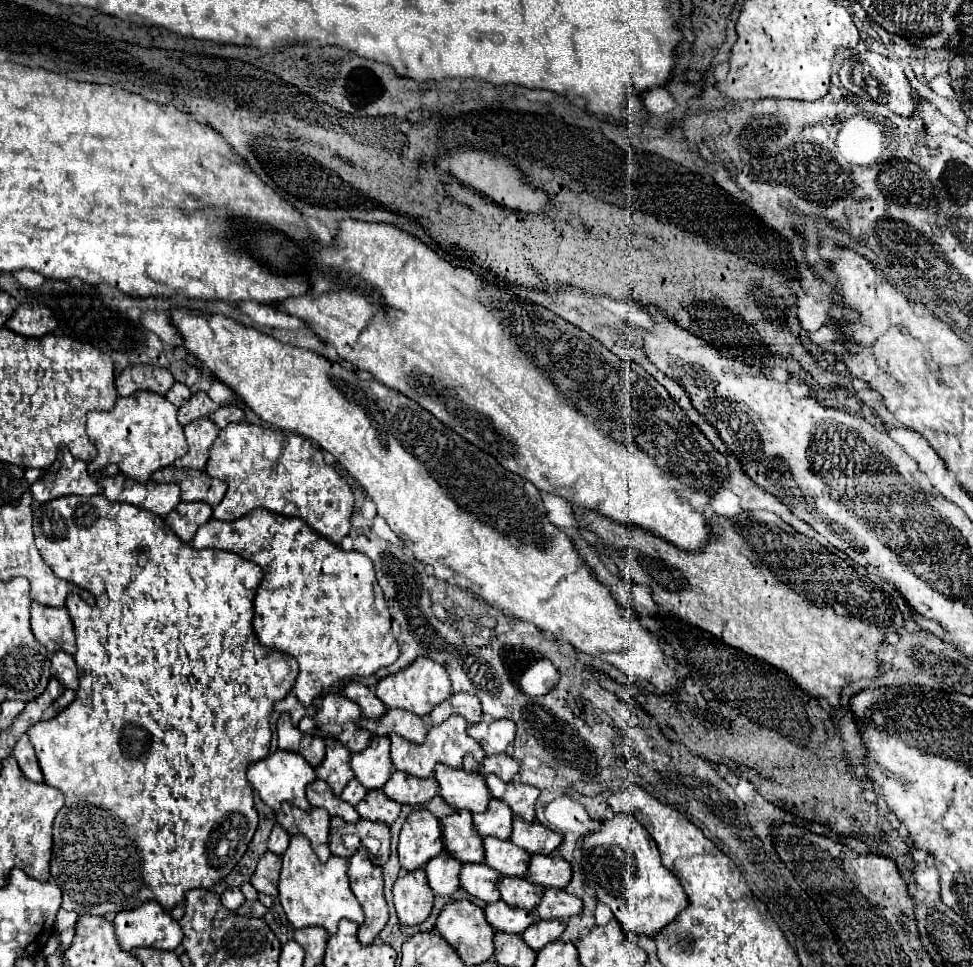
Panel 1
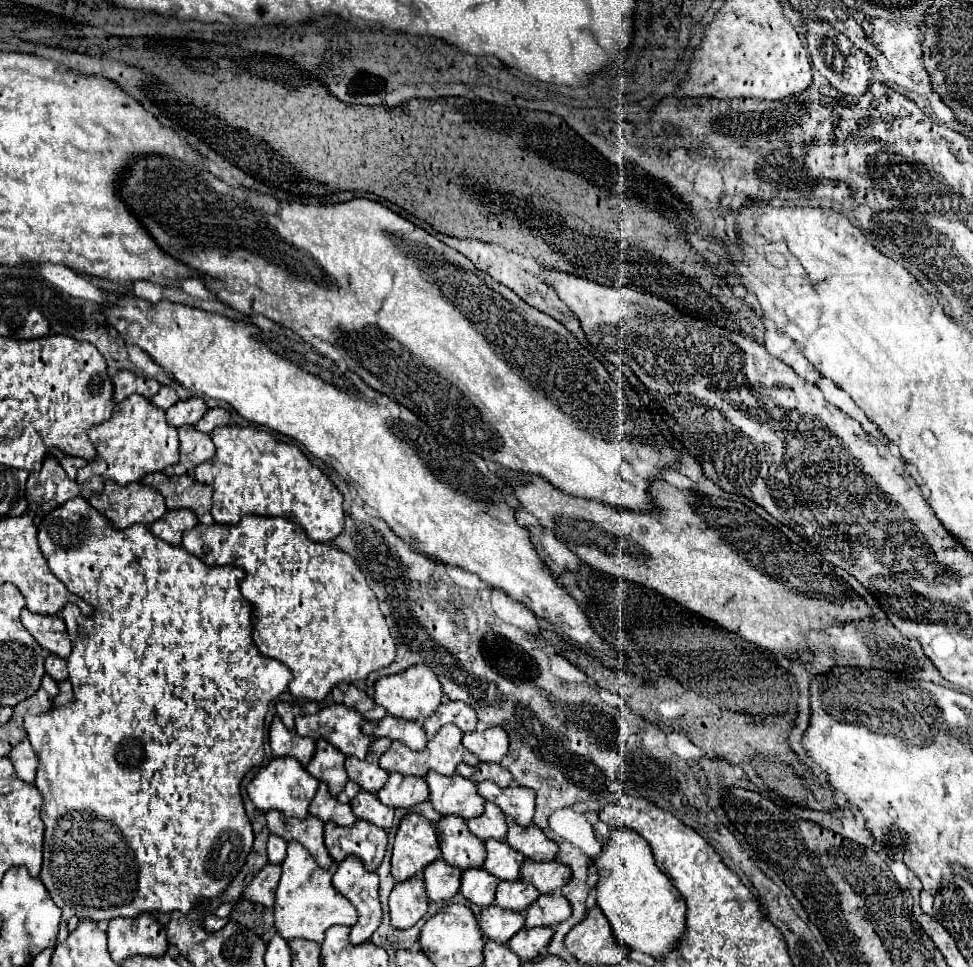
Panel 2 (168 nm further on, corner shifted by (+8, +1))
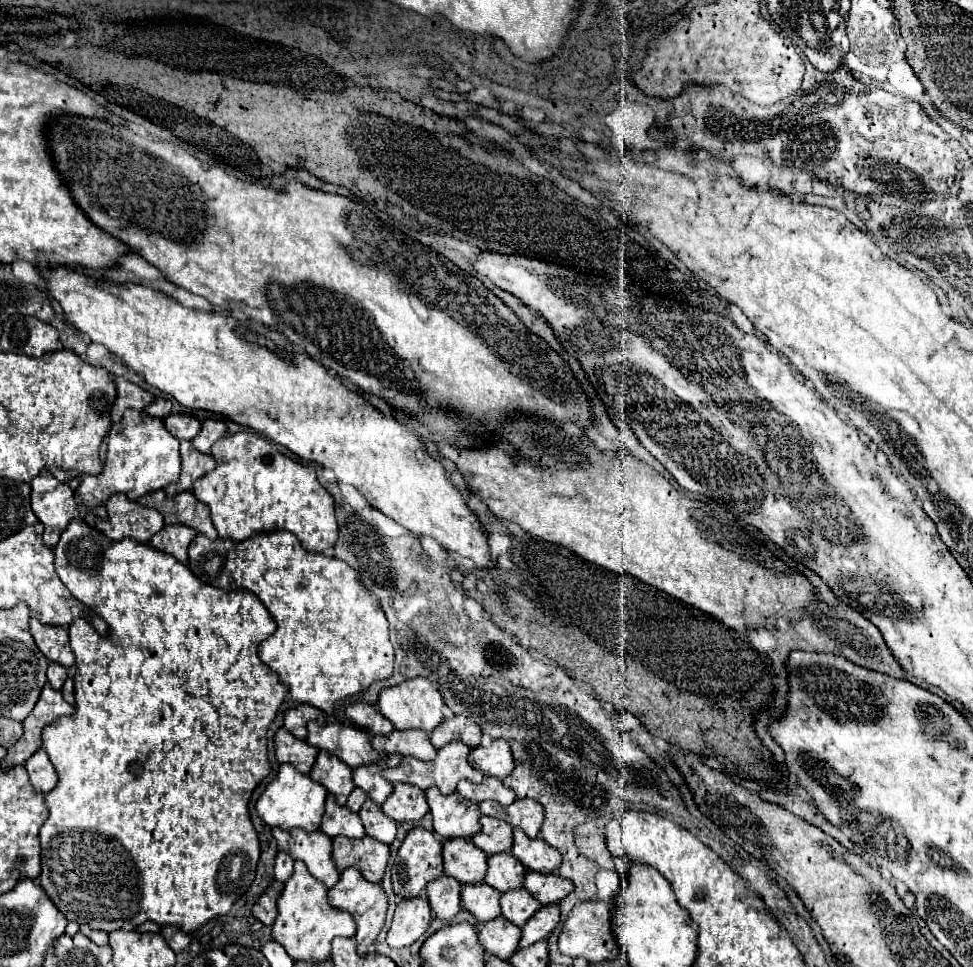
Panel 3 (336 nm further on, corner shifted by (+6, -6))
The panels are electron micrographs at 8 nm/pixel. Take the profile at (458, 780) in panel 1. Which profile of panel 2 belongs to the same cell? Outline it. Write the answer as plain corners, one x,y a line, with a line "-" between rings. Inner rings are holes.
428,772
426,782
430,786
430,802
442,816
454,814
464,820
480,816
484,812
484,798
478,794
476,784
464,776
442,776

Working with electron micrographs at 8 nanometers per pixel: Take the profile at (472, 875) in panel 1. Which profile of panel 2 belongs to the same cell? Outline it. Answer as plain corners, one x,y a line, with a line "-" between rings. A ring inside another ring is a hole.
468,868
462,872
462,884
460,892
464,898
468,898
472,904
486,908
494,902
494,892
500,880
496,876
488,874
484,868

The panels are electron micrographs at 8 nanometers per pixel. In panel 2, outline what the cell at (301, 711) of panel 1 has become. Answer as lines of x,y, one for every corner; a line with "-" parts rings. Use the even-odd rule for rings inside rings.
276,702
276,712
282,716
282,722
294,730
294,716
300,712
300,706
296,704
288,704
288,702

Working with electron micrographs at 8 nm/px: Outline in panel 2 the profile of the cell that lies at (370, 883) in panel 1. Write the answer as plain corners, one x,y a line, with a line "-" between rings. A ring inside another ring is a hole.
348,856
338,864
332,884
358,910
358,922
352,926
350,942
366,942
382,922
382,906
378,900
378,874
368,872
356,856

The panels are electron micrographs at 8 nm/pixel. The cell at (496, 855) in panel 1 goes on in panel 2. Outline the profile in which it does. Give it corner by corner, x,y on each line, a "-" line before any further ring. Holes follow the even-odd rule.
486,840
486,862
484,870
500,880
518,880
520,864
524,856
510,848
504,840

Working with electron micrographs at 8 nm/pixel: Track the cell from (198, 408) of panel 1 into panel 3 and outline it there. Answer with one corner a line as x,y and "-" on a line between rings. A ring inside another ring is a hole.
178,413
178,415
168,415
164,419
164,425
166,429
176,437
176,439
194,439
200,431
200,419
198,417
190,417
186,413

